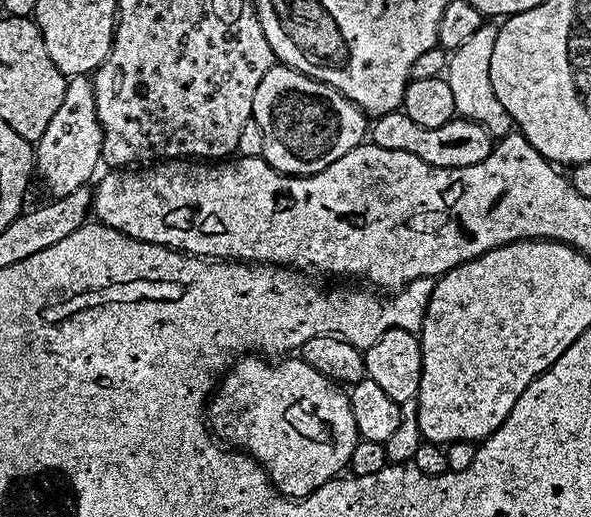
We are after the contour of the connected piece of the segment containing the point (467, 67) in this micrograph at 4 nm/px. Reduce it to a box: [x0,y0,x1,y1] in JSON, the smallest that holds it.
[444,25,512,137]

